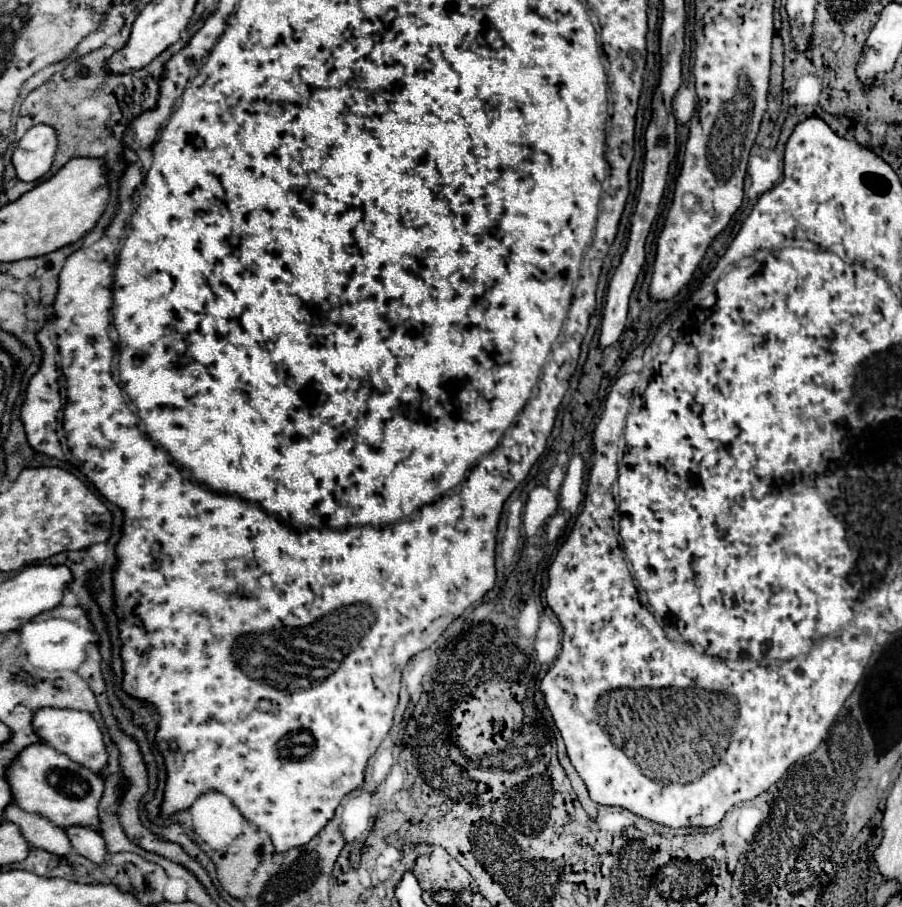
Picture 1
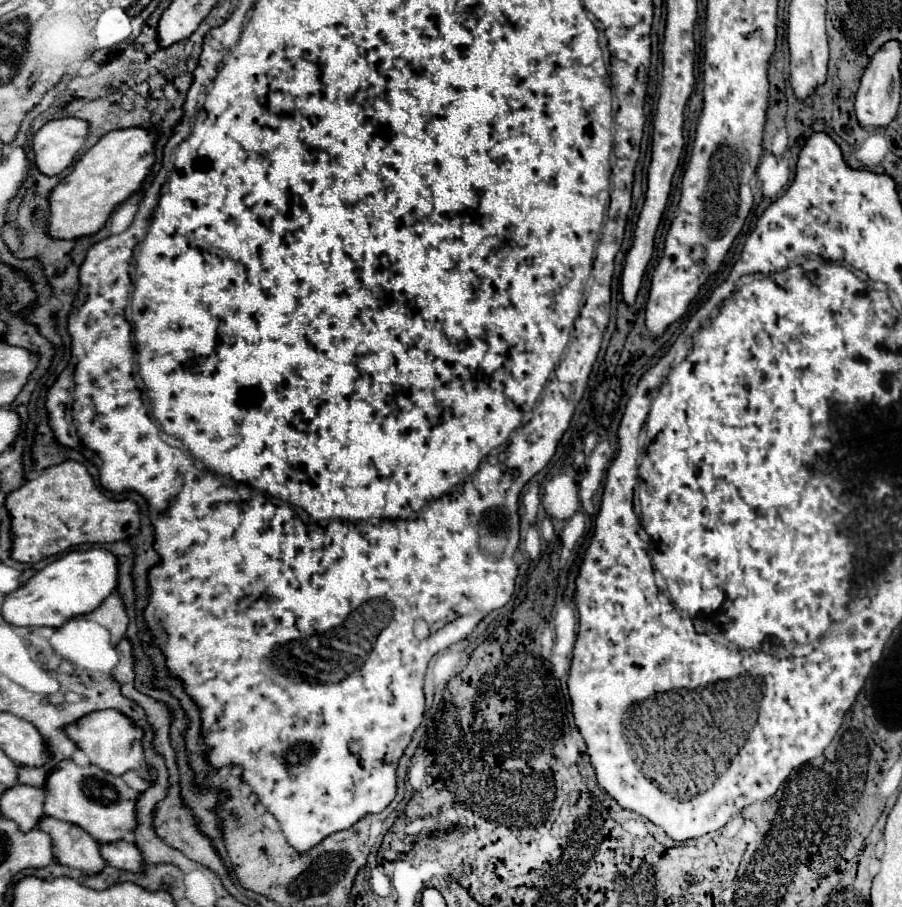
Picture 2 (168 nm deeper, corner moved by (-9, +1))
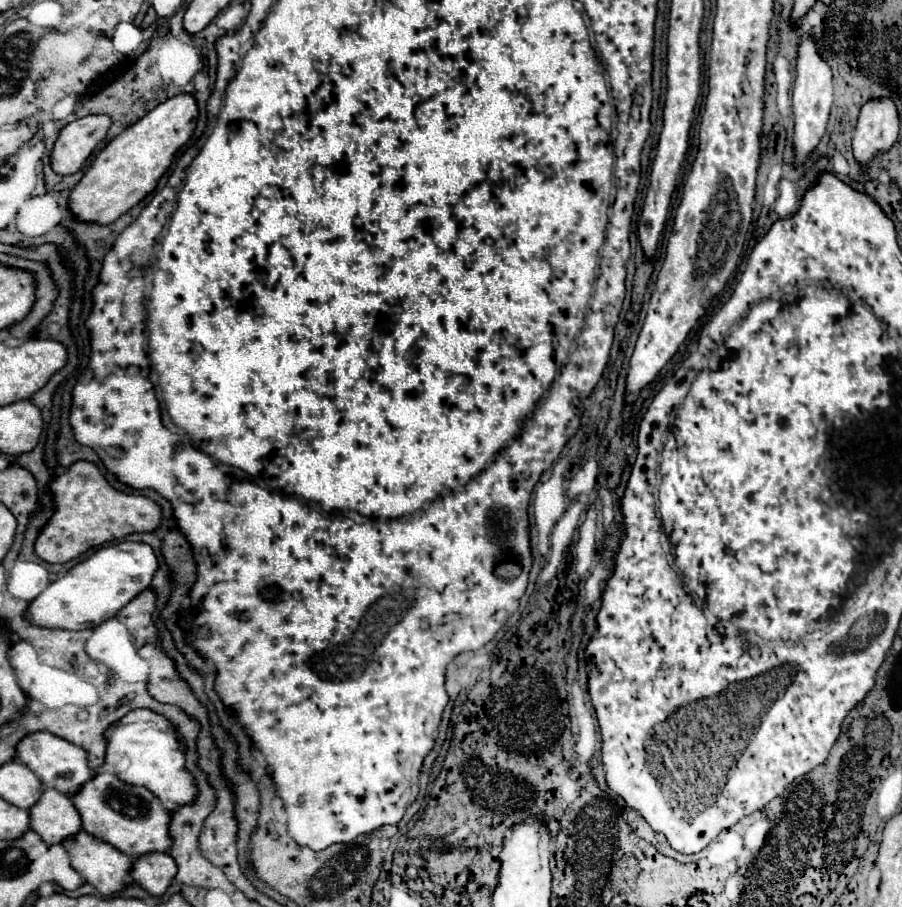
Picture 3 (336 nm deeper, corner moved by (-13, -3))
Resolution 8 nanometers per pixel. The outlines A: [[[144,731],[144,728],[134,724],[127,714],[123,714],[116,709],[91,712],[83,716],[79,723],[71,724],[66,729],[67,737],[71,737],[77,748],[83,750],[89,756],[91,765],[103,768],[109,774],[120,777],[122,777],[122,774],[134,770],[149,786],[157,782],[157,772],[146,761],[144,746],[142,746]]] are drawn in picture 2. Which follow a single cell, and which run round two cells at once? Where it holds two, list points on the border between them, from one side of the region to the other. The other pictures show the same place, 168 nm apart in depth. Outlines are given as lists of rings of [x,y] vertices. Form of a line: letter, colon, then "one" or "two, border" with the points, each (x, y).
A: one

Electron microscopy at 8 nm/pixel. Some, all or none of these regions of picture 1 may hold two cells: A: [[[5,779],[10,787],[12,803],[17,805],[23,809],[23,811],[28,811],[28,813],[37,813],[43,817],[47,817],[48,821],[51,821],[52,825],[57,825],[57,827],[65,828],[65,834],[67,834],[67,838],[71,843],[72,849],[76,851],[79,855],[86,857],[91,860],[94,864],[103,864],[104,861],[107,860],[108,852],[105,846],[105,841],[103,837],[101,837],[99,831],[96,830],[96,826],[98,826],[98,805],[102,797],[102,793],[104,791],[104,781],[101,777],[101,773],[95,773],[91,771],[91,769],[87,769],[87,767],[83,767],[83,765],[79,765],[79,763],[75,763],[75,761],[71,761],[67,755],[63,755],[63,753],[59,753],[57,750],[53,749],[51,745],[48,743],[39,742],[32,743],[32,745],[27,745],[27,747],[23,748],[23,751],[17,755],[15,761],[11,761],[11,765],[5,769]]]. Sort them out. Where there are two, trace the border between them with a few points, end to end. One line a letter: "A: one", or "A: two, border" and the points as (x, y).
A: two, border (94, 827), (73, 824), (65, 828)

